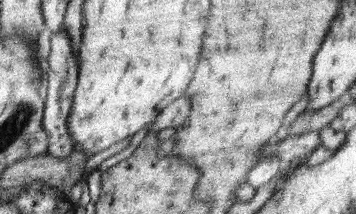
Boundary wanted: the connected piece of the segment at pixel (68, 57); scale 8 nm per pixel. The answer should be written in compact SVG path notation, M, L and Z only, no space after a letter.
M66 25L51 35L50 53L48 53L48 89L46 105L43 113L43 128L48 140L48 153L50 156L66 159L71 155L74 141L70 139L68 131L68 116L74 99L77 86L79 65L77 57L72 52L72 36Z

